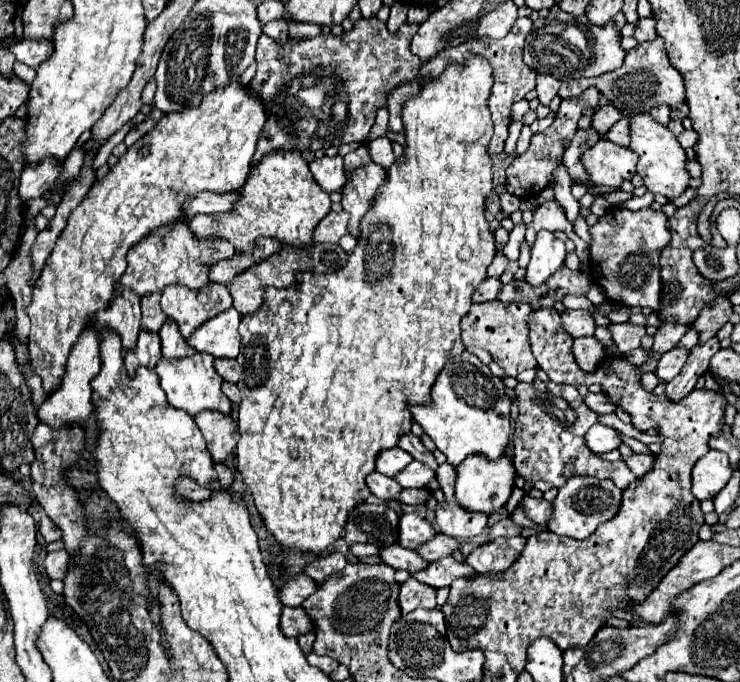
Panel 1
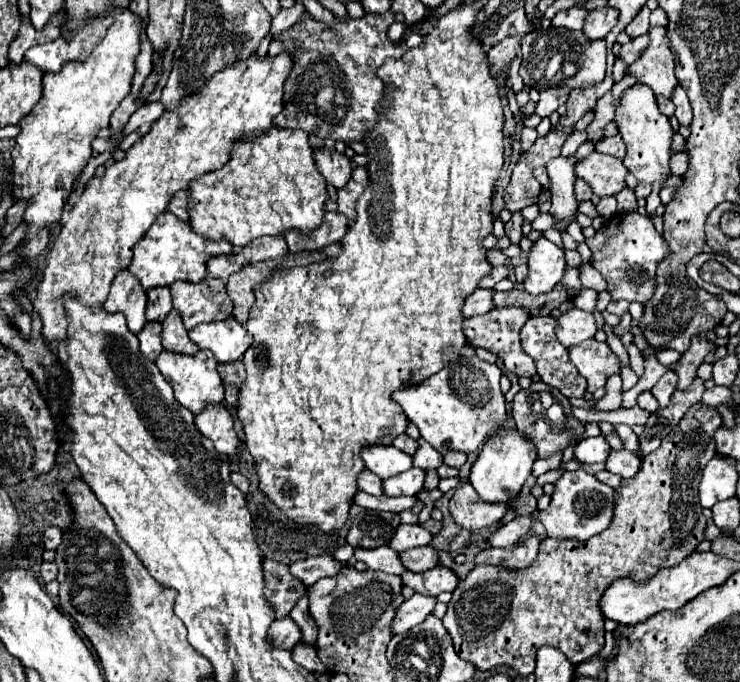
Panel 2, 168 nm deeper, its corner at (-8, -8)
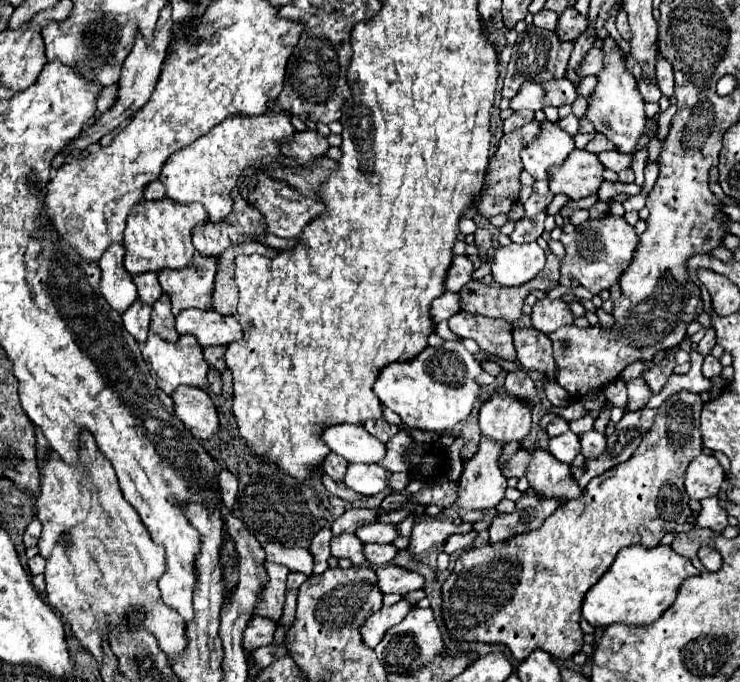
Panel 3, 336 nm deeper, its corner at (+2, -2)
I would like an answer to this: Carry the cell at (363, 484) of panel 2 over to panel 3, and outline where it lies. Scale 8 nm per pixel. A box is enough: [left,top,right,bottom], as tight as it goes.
[322,453,346,481]

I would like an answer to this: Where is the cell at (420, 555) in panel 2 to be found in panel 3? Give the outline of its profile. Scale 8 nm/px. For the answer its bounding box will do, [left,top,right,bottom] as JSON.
[362,543,398,567]

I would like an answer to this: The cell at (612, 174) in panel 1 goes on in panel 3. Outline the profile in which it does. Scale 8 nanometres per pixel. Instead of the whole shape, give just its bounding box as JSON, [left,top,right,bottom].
[549,149,604,201]

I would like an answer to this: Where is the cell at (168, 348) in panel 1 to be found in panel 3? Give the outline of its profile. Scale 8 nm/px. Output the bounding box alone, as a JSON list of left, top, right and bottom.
[150,293,180,341]

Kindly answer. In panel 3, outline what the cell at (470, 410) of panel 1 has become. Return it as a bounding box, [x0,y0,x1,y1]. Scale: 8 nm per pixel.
[374,341,482,431]

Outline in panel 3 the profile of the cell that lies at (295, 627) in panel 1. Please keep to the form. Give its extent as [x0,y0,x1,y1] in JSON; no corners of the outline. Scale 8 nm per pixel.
[242,617,276,651]

